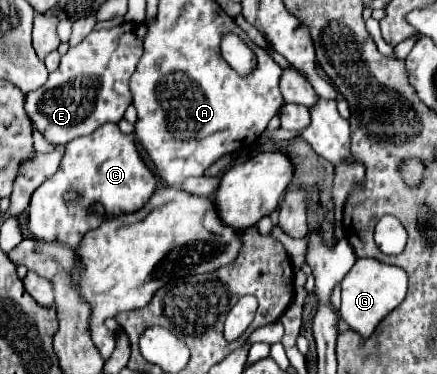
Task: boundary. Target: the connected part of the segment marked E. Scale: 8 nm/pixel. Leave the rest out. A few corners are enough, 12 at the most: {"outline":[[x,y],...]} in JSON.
{"outline":[[145,24],[93,30],[25,112],[53,146],[119,122]]}

